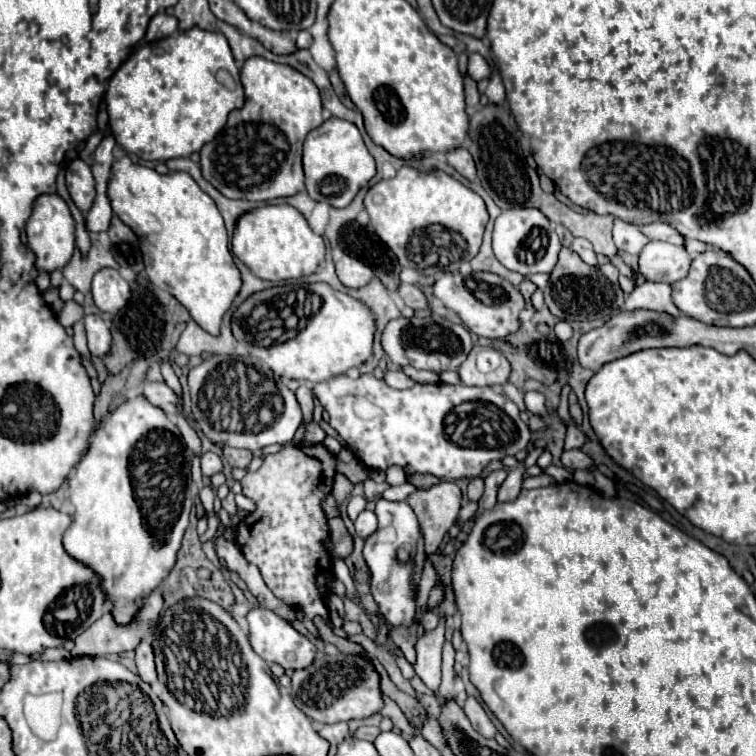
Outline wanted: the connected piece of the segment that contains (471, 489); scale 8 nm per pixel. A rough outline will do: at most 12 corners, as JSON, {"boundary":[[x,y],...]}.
{"boundary":[[483,475],[469,481],[467,495],[477,501],[483,491]]}

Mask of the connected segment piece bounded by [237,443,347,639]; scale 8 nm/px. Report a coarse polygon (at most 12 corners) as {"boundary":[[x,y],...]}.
{"boundary":[[323,443],[285,445],[241,479],[257,511],[237,547],[319,637],[333,563]]}

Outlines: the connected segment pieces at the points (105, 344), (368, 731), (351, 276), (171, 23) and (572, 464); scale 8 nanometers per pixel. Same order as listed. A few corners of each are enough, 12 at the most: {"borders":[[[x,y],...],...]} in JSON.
{"borders":[[[85,315],[91,355],[105,357],[111,347],[109,325]],[[359,727],[351,733],[355,739],[373,741],[379,727]],[[343,255],[337,277],[349,289],[365,287],[373,271],[361,261]],[[157,13],[149,21],[145,41],[173,35],[177,19]],[[579,449],[563,451],[565,469],[593,467],[593,461]]]}

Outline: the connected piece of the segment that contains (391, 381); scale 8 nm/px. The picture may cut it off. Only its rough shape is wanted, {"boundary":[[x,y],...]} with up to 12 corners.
{"boundary":[[401,369],[385,371],[385,383],[395,389],[415,385]]}

